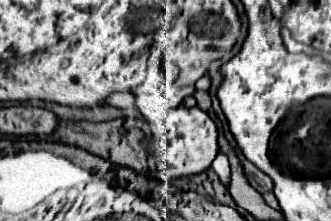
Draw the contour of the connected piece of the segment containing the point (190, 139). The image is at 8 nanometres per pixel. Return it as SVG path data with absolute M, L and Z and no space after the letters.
M183 105L169 111L169 149L167 149L167 161L175 161L175 177L187 177L203 173L211 167L211 161L217 155L217 127L213 119L201 111L199 107L187 109Z

